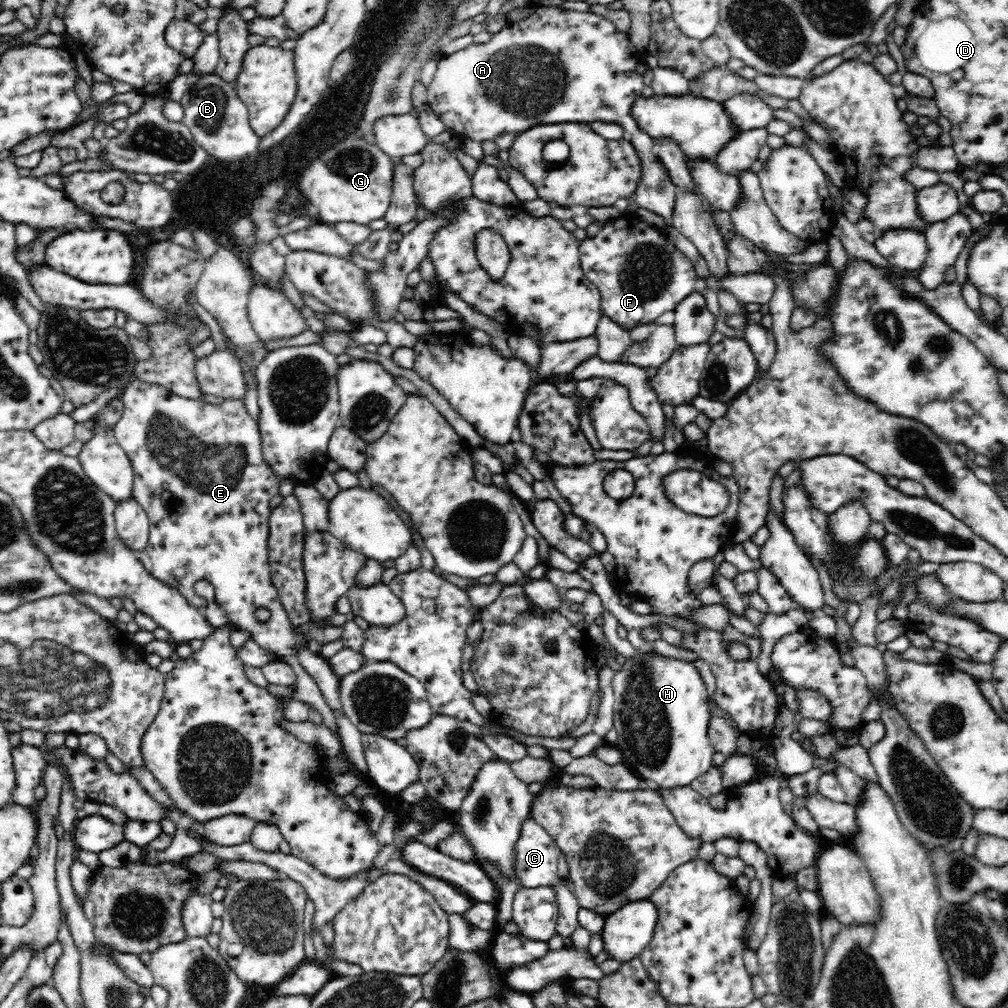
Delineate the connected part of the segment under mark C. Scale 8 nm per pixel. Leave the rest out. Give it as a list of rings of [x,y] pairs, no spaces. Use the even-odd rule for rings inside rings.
[[[531,817],[521,822],[518,842],[514,844],[514,860],[511,870],[519,888],[534,888],[559,882],[556,877],[561,850]]]

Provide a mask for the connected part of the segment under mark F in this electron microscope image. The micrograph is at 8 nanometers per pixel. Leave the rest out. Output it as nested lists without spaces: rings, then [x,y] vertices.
[[[606,226],[596,236],[588,237],[581,241],[579,259],[584,276],[599,290],[601,294],[602,312],[610,320],[620,324],[629,330],[638,324],[650,327],[658,316],[664,312],[674,310],[686,296],[694,292],[694,282],[697,280],[697,272],[694,263],[684,251],[674,245],[665,234],[660,234],[657,228],[614,228]]]

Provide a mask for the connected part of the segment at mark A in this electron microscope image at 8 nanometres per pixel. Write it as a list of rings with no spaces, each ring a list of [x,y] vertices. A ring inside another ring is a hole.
[[[542,7],[542,10],[528,19],[517,23],[507,23],[502,29],[493,35],[489,42],[481,45],[469,45],[467,48],[458,50],[448,56],[440,56],[437,58],[437,67],[431,86],[427,89],[430,109],[436,113],[446,125],[447,129],[458,136],[458,139],[470,138],[479,142],[484,140],[494,140],[497,134],[508,132],[518,133],[527,130],[538,124],[560,124],[562,122],[578,122],[578,123],[598,123],[600,121],[606,123],[614,123],[622,126],[626,131],[632,134],[631,143],[637,151],[639,160],[642,166],[642,176],[636,188],[636,201],[642,208],[647,208],[648,211],[661,216],[667,220],[671,220],[672,212],[674,212],[674,193],[677,187],[674,186],[667,175],[667,170],[660,163],[656,156],[652,155],[652,148],[655,142],[652,141],[651,136],[638,127],[636,118],[633,116],[633,107],[637,104],[637,100],[641,98],[642,90],[645,84],[643,76],[638,73],[638,65],[641,64],[641,52],[632,44],[628,33],[616,30],[614,24],[601,15],[596,15],[590,11],[561,11],[559,7]]]

